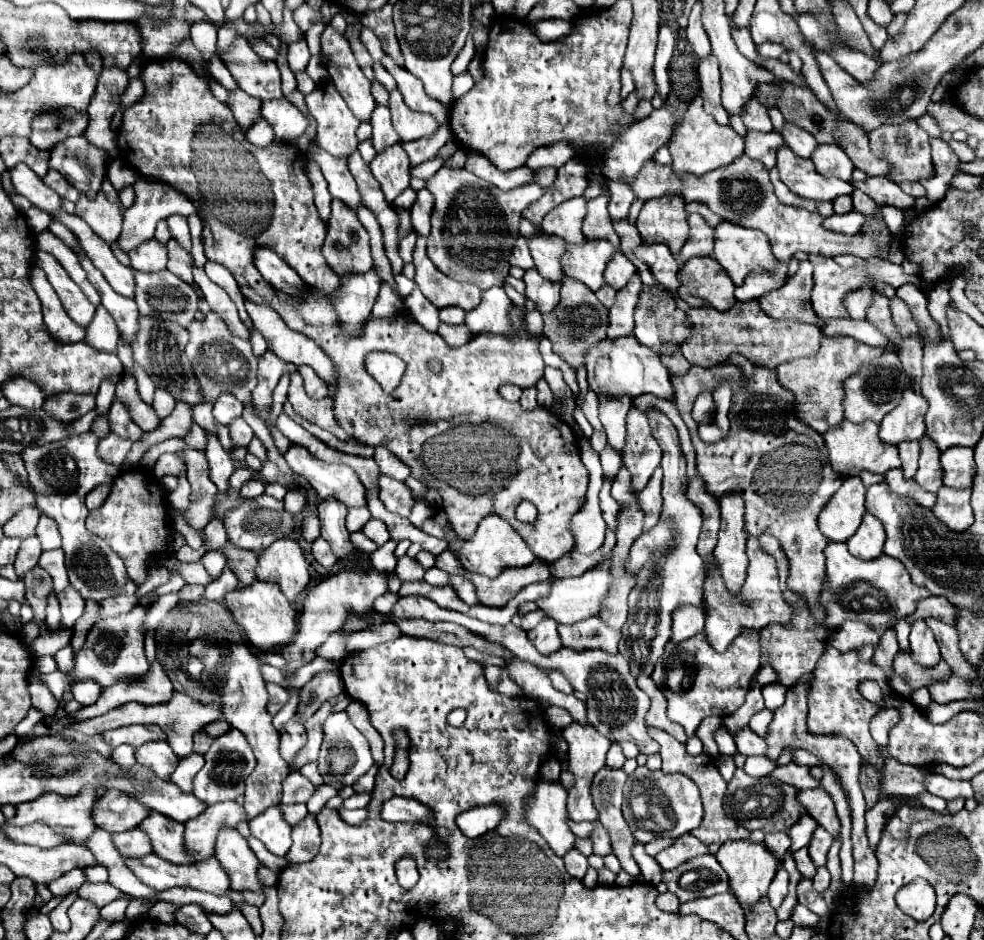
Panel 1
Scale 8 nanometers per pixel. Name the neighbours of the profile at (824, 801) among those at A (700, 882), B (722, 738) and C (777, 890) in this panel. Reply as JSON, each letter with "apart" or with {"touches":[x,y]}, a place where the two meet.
{"A":"apart","B":"apart","C":"apart"}

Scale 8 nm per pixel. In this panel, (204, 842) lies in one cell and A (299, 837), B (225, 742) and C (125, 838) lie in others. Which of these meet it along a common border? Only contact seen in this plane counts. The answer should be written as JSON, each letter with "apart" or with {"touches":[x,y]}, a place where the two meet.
{"A":"apart","B":{"touches":[221,801]},"C":"apart"}

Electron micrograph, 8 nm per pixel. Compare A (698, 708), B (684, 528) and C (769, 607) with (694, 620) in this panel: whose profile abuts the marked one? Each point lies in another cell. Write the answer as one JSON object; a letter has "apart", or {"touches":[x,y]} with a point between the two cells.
{"A":{"touches":[686,639]},"B":{"touches":[674,610]},"C":{"touches":[704,618]}}

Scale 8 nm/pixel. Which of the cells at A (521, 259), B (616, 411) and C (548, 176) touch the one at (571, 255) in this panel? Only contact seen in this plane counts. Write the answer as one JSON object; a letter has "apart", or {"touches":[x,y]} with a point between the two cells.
{"A":"apart","B":"apart","C":"apart"}

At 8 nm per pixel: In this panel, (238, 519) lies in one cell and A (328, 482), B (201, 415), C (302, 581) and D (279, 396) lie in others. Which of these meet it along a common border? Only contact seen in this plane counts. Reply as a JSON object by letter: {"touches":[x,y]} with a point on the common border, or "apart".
{"A":"apart","B":"apart","C":{"touches":[275,541]},"D":"apart"}

